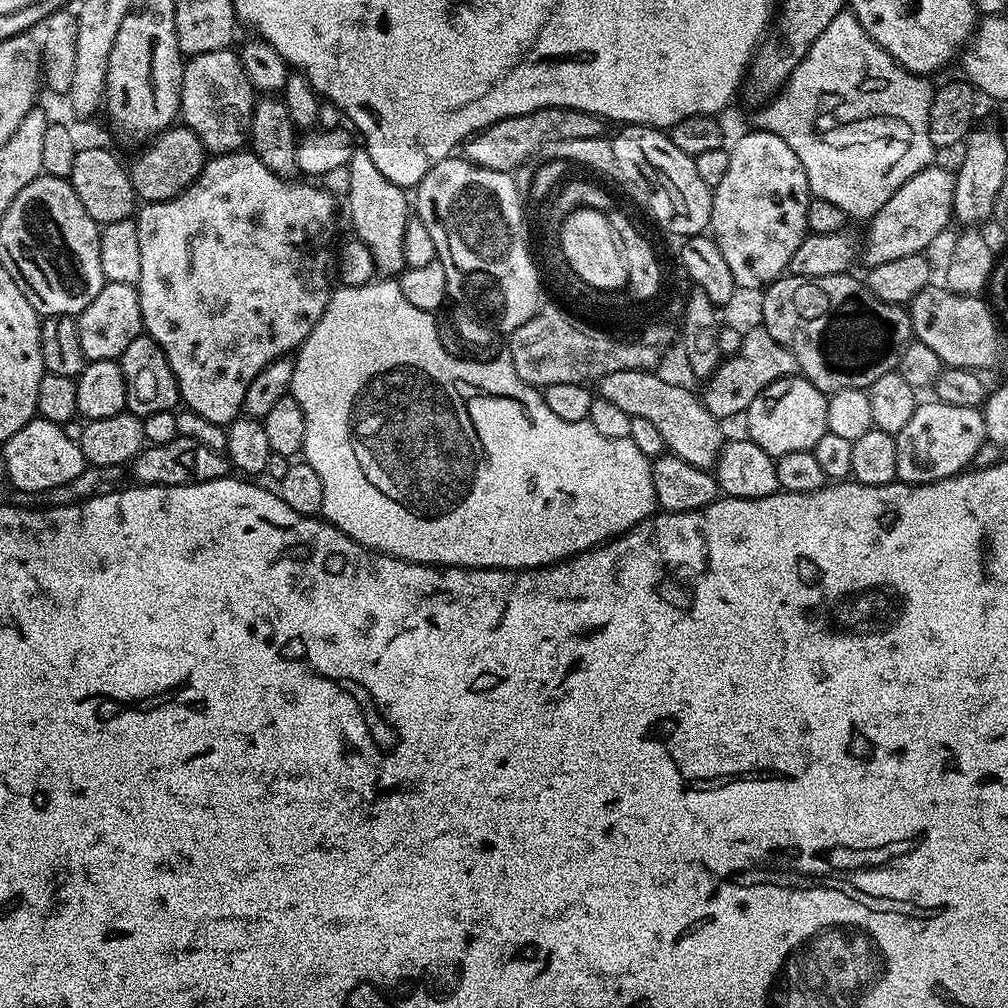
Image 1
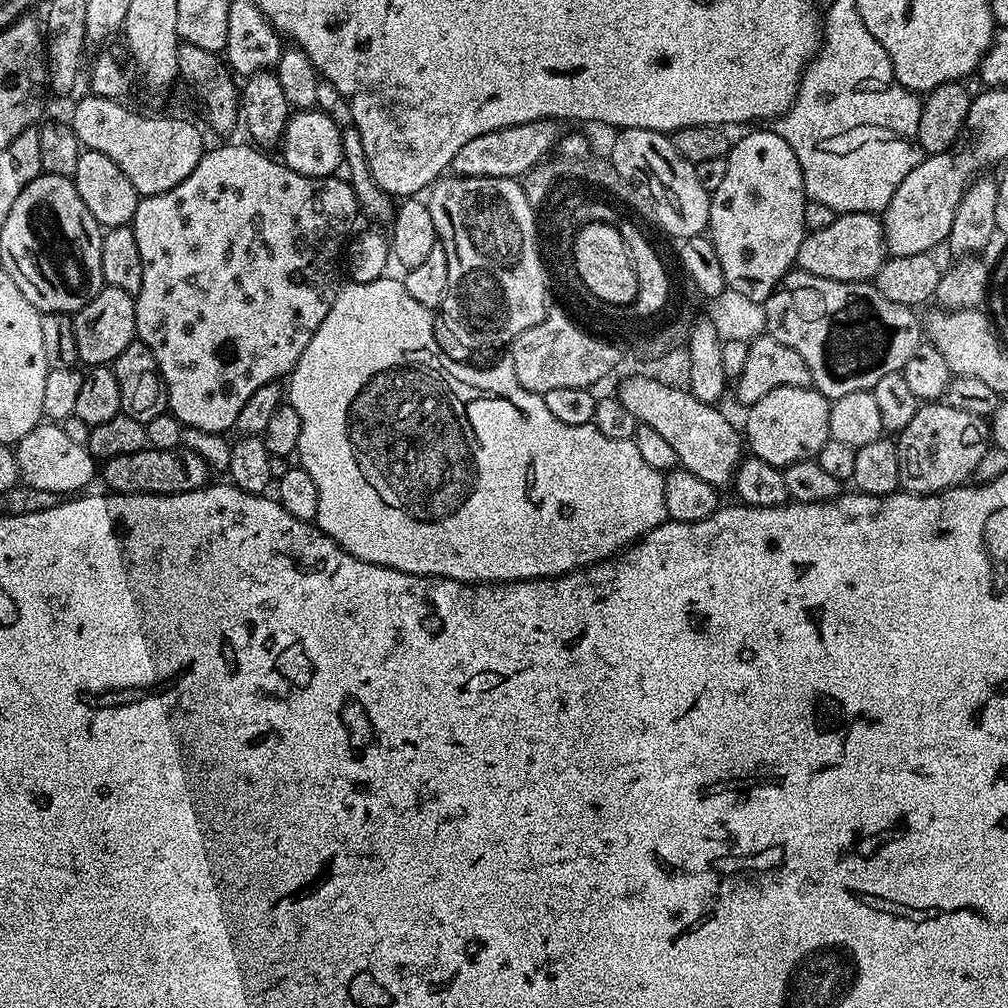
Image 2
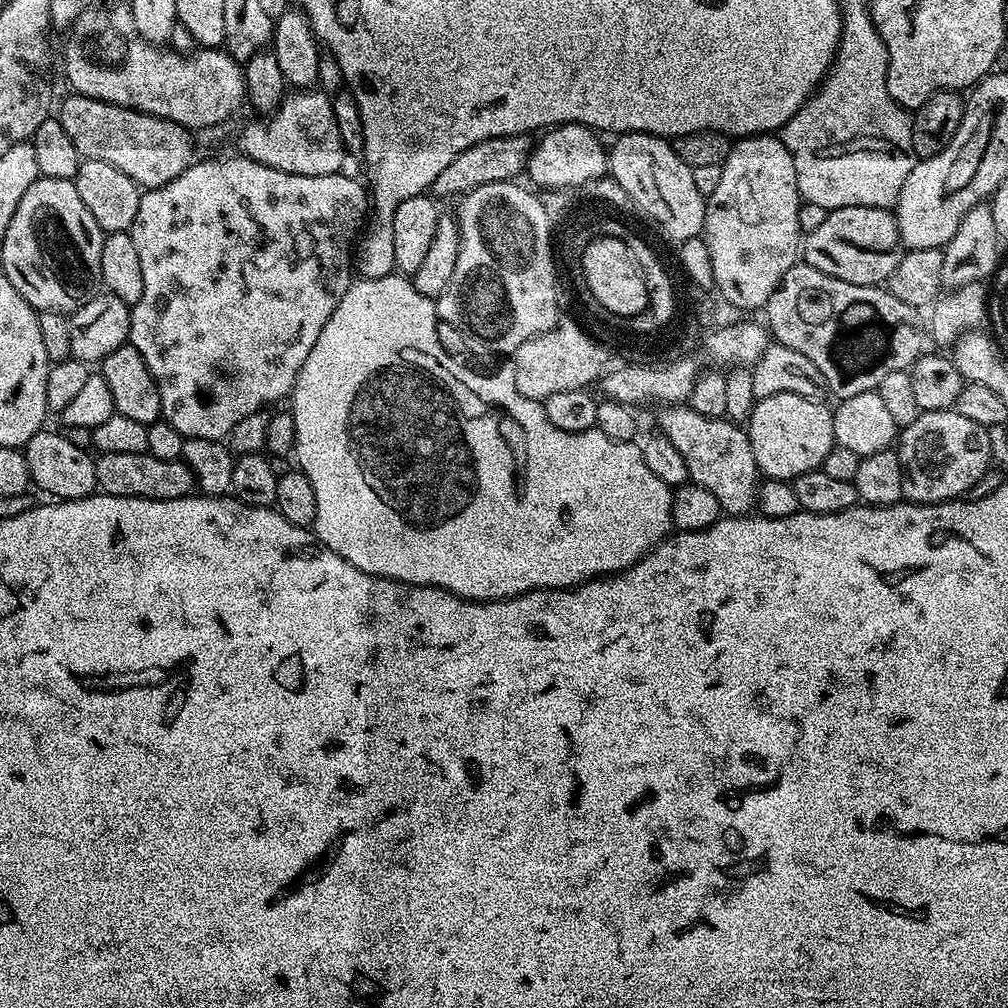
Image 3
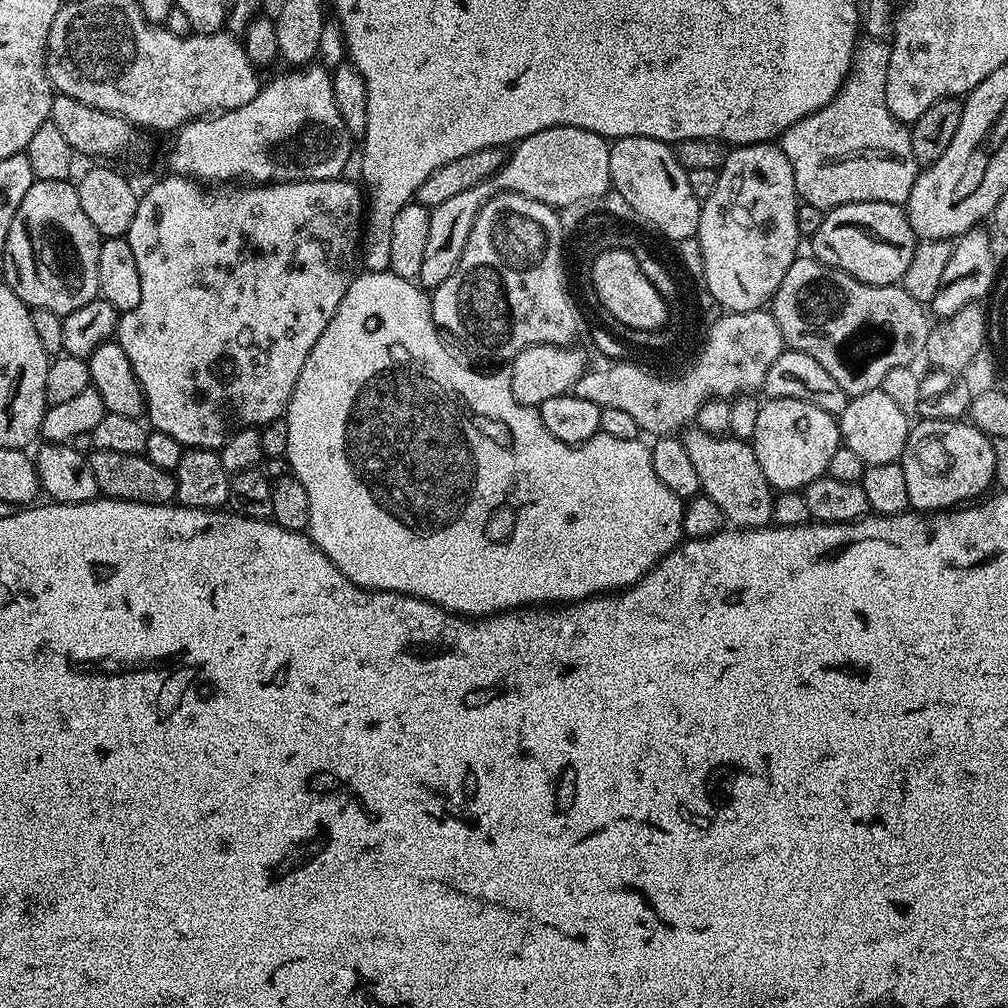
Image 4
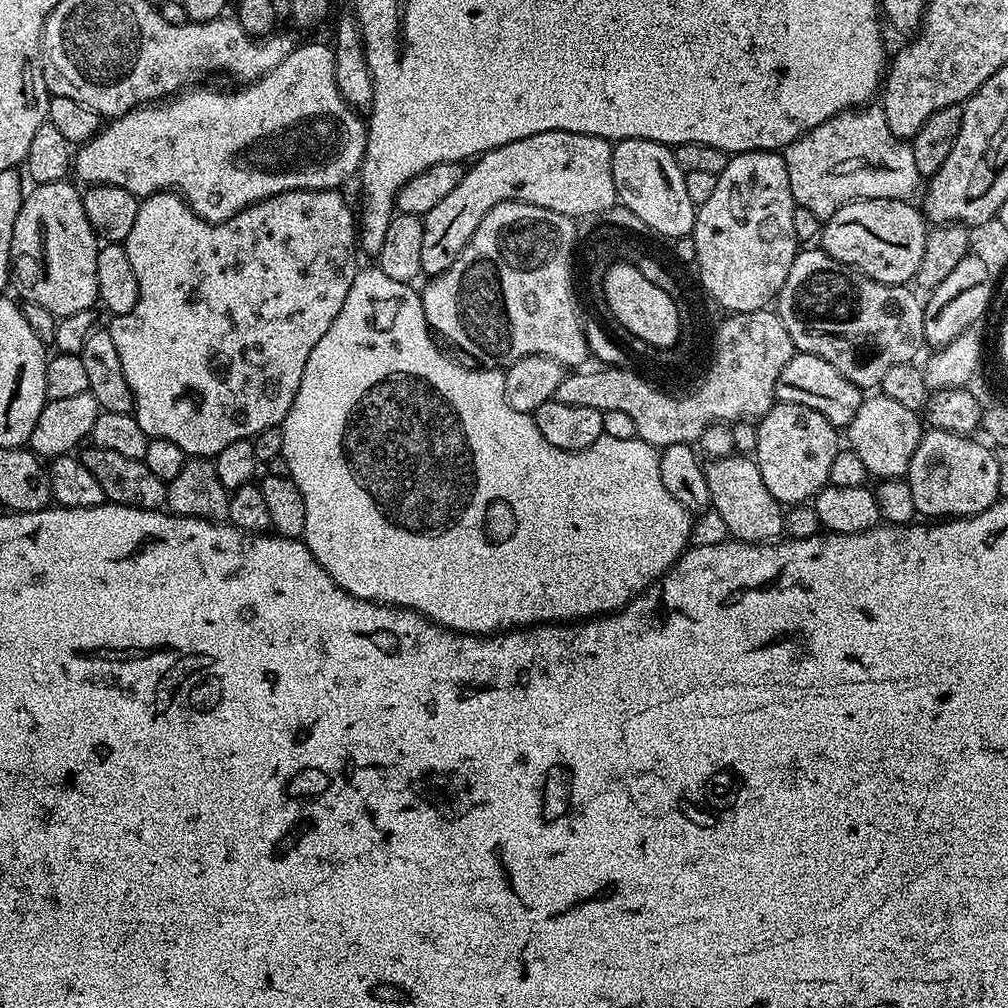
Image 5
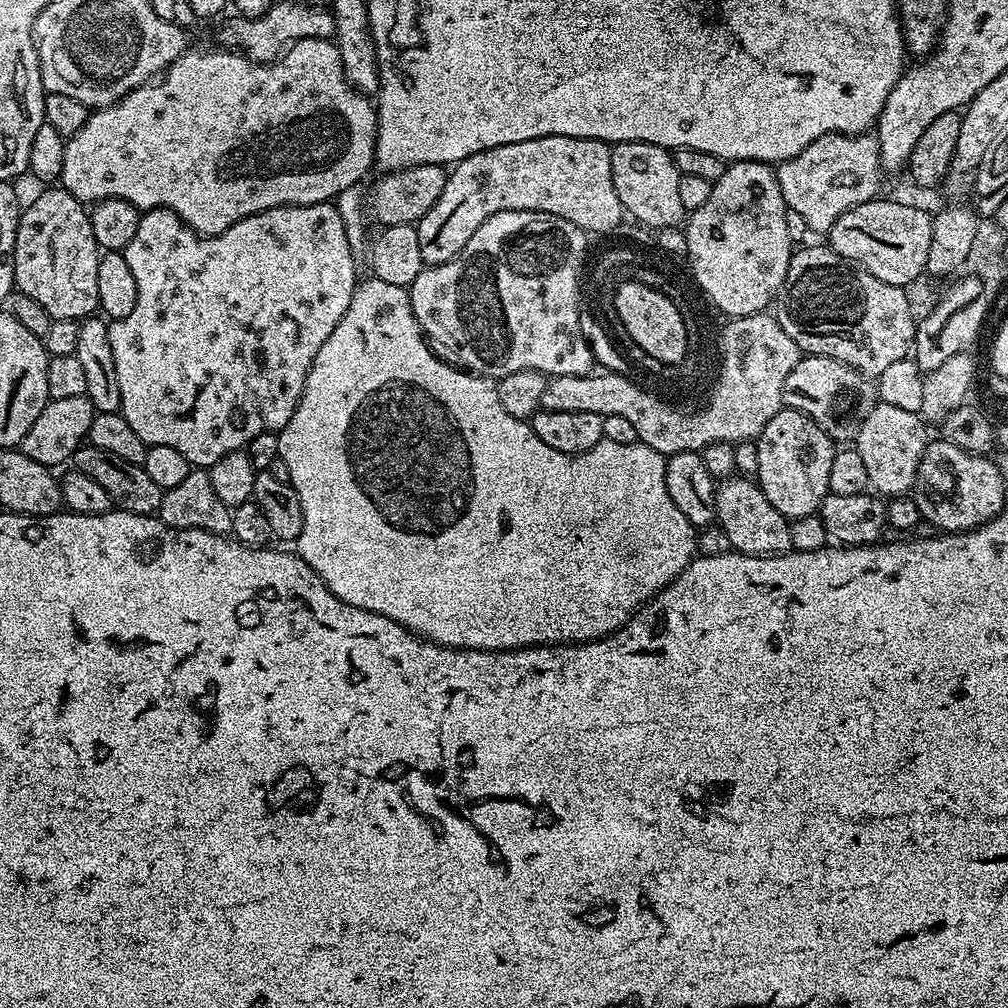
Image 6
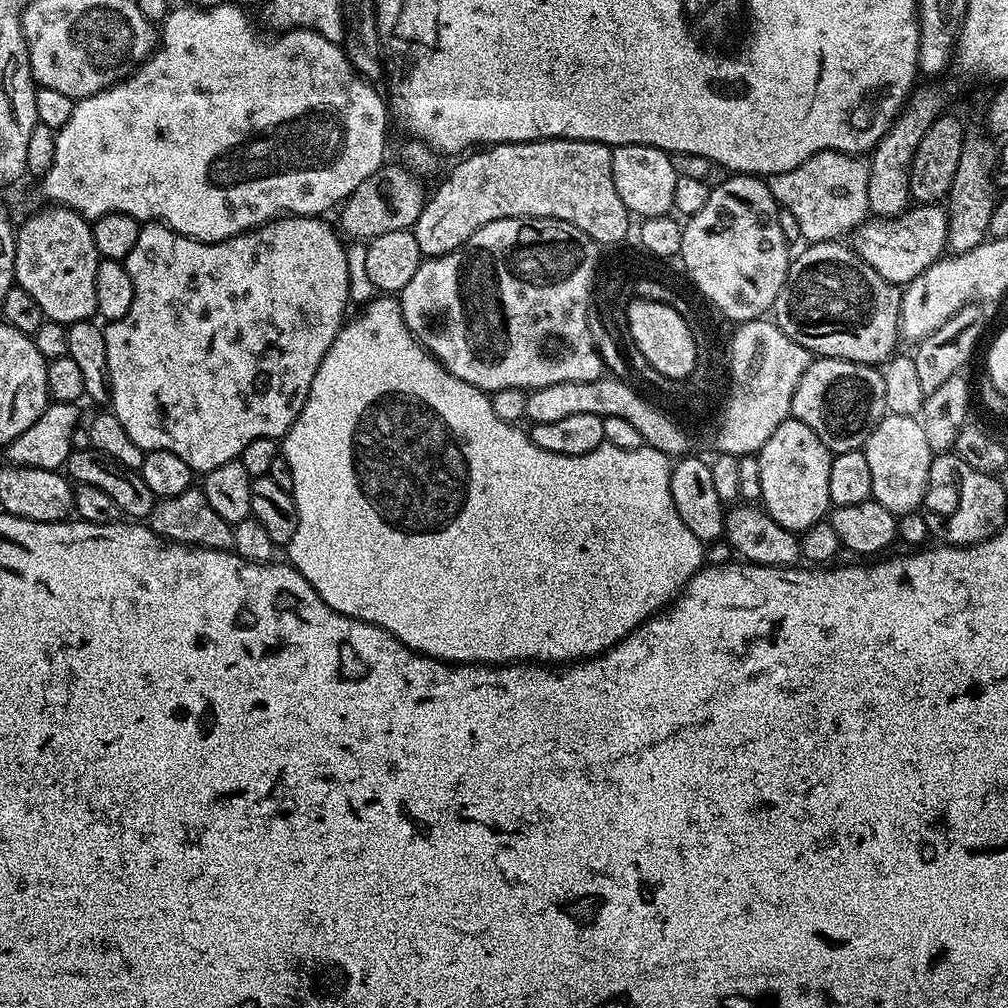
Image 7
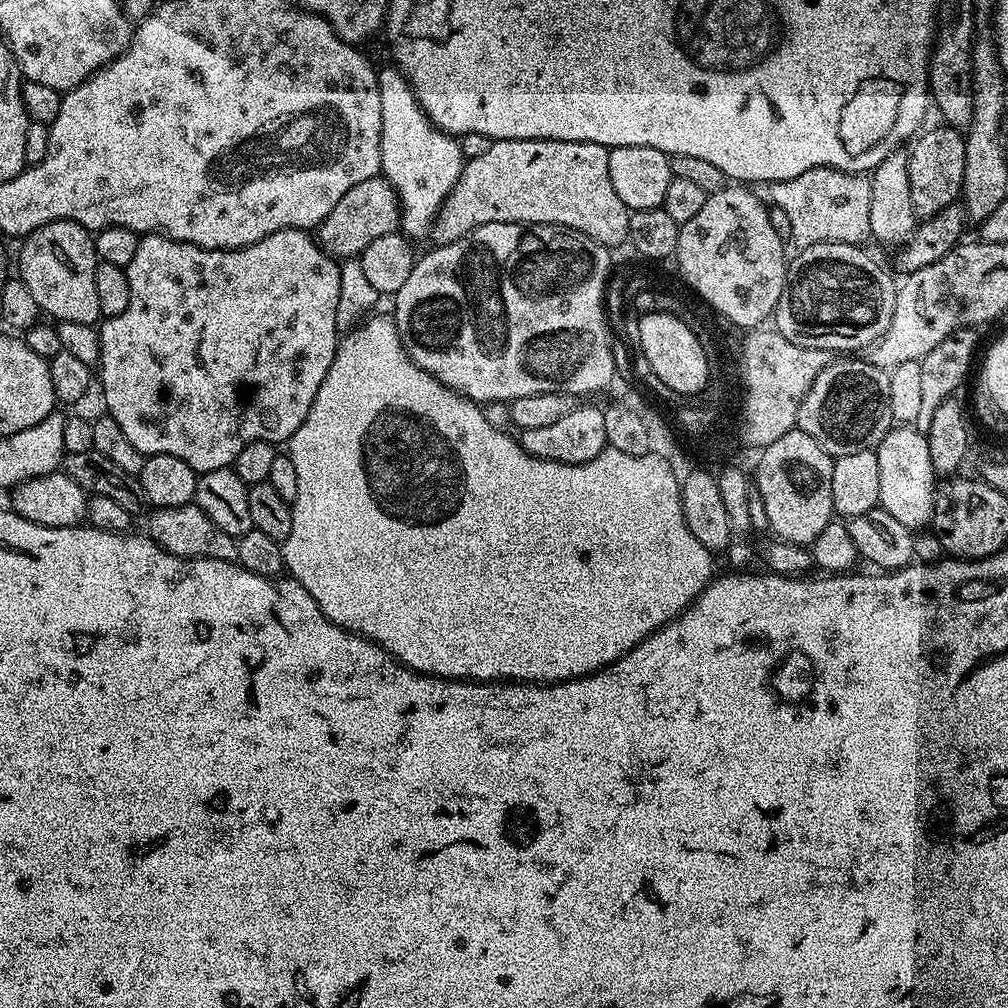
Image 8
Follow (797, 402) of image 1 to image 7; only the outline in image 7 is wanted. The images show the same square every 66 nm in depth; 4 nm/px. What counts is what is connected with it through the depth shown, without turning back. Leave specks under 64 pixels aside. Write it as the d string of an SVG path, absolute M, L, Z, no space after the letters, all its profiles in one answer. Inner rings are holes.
M783 420L766 438L758 453L760 461L762 507L778 526L786 530L803 534L810 526L821 523L829 515L832 499L830 498L830 466L833 453L806 426L806 422Z

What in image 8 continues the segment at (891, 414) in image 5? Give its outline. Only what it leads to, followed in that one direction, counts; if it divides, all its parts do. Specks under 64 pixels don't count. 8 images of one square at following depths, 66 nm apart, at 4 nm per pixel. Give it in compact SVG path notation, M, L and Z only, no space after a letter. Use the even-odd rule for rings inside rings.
M893 426L875 449L878 458L879 507L886 510L902 526L924 530L932 523L932 511L938 491L938 473L930 458L927 435L915 426Z

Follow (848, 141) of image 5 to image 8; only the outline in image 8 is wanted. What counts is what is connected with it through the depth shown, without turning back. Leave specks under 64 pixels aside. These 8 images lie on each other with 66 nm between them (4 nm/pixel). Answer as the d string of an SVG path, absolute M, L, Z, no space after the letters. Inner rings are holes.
M811 168L798 178L774 180L767 185L767 199L772 204L782 206L786 219L790 221L791 243L800 248L815 244L854 244L863 245L870 236L870 190L872 181L867 175L839 172L833 168Z

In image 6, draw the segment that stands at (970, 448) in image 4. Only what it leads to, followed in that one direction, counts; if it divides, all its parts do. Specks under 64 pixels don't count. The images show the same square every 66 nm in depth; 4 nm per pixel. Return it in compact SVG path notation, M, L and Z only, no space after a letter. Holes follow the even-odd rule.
M943 438L933 439L918 462L914 499L921 517L941 533L968 532L1005 511L1004 476L988 456L976 456Z

